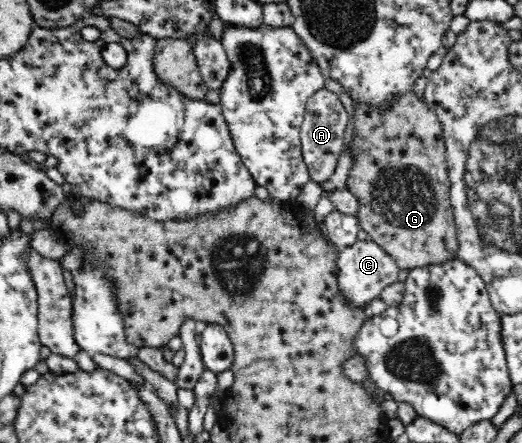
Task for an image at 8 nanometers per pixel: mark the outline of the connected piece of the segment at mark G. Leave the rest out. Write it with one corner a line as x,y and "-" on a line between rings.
400,92
401,96
396,96
396,99
389,105
389,108
382,113
376,107
370,105
356,105
354,103
354,129
352,142
352,157
354,157
354,169
350,172
347,189
358,197
358,212
356,218
358,220
359,228
364,229
374,243
379,244
391,257
396,261
400,269
410,270
411,268
423,267
429,264
442,264
455,258
455,250
458,246
458,235
455,218
453,217
453,210
451,200
449,199
450,180
448,179
448,166
446,164
446,147
443,137
443,128
438,121
438,115
434,113
425,101
420,101
416,98
413,92

